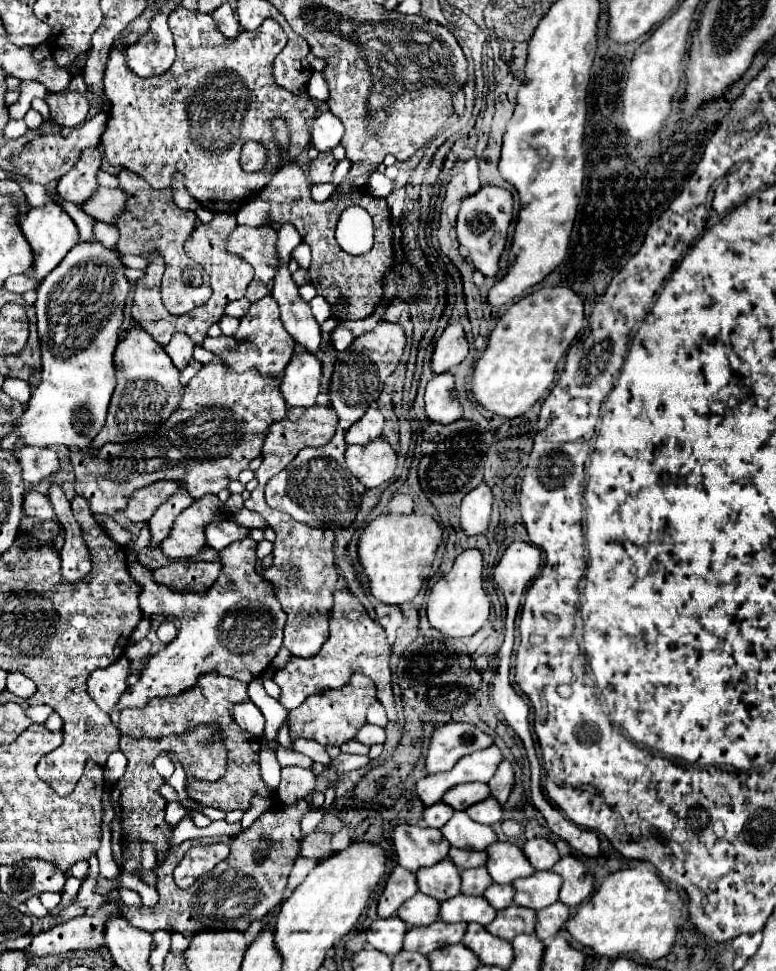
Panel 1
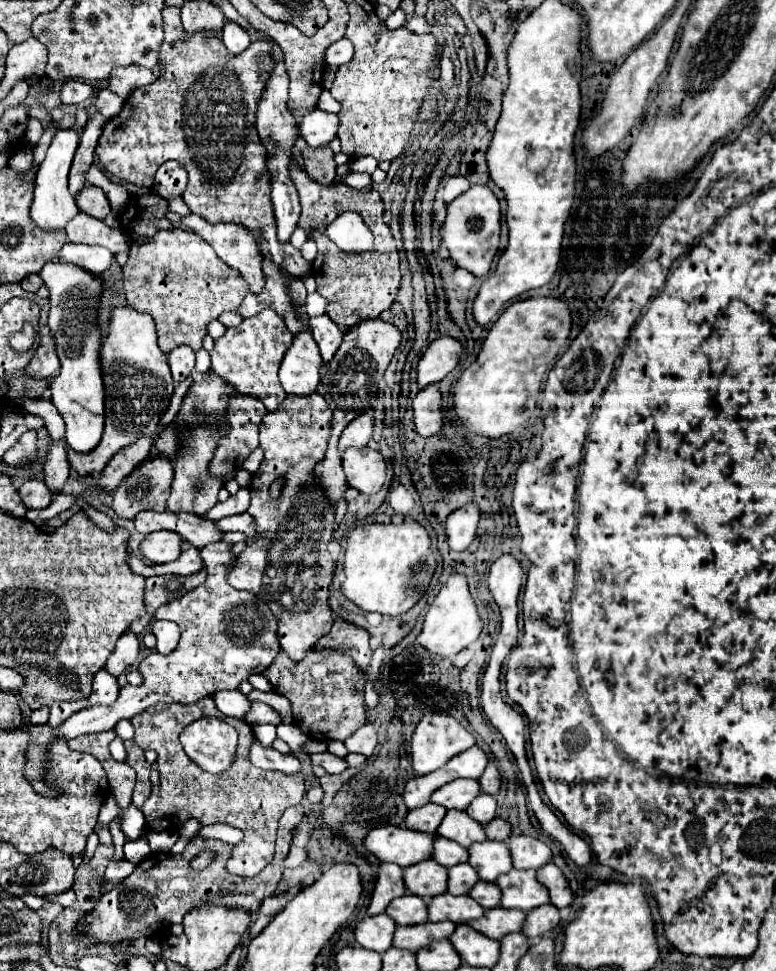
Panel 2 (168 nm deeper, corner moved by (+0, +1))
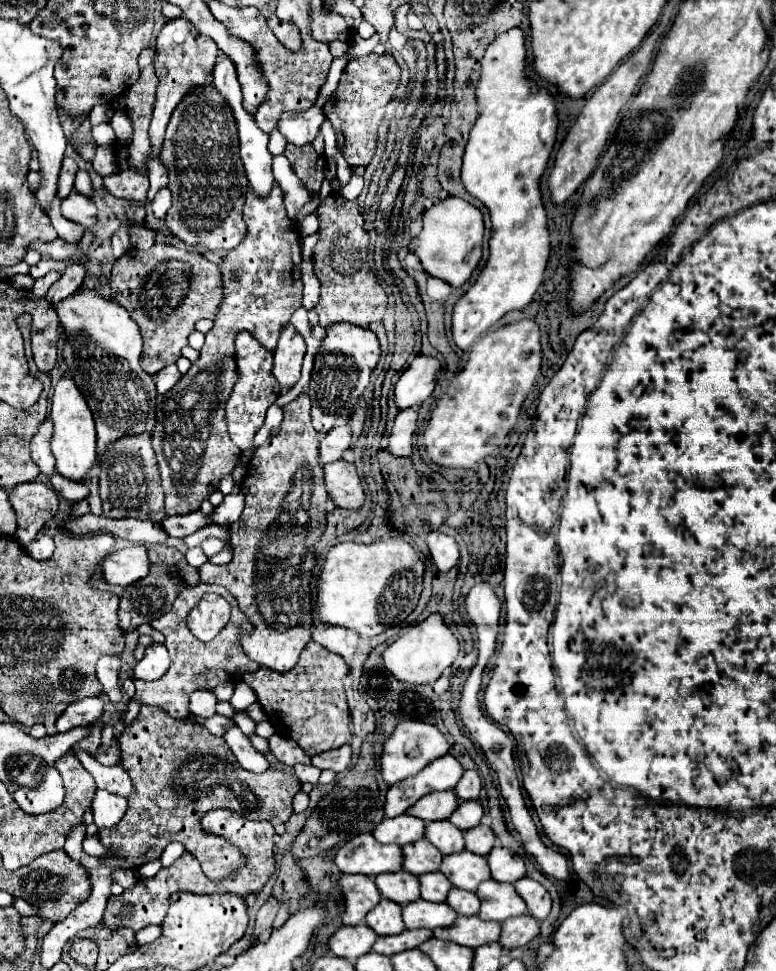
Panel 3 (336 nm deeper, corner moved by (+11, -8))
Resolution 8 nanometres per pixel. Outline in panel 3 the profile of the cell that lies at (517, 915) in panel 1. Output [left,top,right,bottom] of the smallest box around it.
[434,915,502,949]

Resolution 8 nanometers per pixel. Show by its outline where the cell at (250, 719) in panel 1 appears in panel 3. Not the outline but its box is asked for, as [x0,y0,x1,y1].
[190,691,216,717]

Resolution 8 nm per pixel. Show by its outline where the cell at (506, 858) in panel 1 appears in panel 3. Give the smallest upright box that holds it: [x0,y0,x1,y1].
[440,851,490,891]

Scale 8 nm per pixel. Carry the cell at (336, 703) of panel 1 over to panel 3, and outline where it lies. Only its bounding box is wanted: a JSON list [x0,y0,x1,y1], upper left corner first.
[244,641,352,757]

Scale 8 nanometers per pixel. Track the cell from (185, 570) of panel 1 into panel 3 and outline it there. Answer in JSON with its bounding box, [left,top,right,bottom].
[118,545,198,633]

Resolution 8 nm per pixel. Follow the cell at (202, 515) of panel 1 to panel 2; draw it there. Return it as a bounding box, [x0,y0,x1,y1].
[139,530,183,564]

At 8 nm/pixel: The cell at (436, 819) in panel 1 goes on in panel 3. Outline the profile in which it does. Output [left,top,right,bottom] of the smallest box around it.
[374,815,426,847]

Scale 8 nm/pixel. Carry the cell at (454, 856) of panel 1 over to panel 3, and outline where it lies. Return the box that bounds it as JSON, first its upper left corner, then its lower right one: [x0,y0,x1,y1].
[402,839,444,875]

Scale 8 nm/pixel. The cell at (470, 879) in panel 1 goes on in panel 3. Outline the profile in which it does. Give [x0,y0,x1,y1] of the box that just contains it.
[420,873,452,901]

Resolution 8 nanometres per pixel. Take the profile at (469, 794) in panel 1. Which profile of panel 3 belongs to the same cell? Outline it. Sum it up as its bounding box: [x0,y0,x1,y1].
[406,791,460,823]

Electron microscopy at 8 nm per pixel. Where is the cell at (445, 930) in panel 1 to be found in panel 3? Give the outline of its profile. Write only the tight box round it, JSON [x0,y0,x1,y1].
[374,929,432,955]

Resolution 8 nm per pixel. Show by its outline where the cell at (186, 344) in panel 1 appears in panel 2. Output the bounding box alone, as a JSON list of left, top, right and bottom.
[167,346,195,382]

